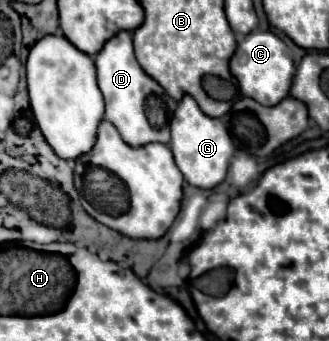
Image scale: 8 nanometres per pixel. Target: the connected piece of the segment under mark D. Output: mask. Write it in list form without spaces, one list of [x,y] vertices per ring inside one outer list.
[[[122,30],[114,38],[110,38],[110,42],[106,42],[106,46],[94,56],[94,64],[98,68],[98,86],[106,100],[104,118],[118,128],[122,140],[134,148],[140,148],[152,142],[168,144],[170,142],[168,126],[154,128],[146,116],[146,98],[152,94],[164,94],[164,90],[138,66],[134,58],[130,32]]]

